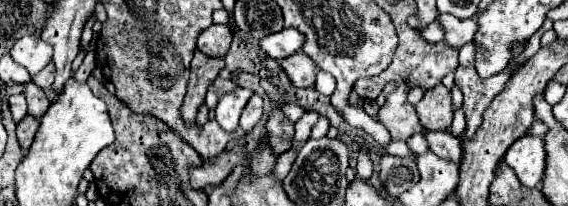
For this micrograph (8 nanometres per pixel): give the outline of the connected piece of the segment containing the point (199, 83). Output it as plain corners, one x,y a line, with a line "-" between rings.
200,51
194,53
192,67
190,67
190,83
188,91
182,103
182,119
190,123
190,127
196,125
196,113
200,105
204,105
204,97
212,81
218,77
220,69
224,67
224,59
212,59
208,55
202,55

